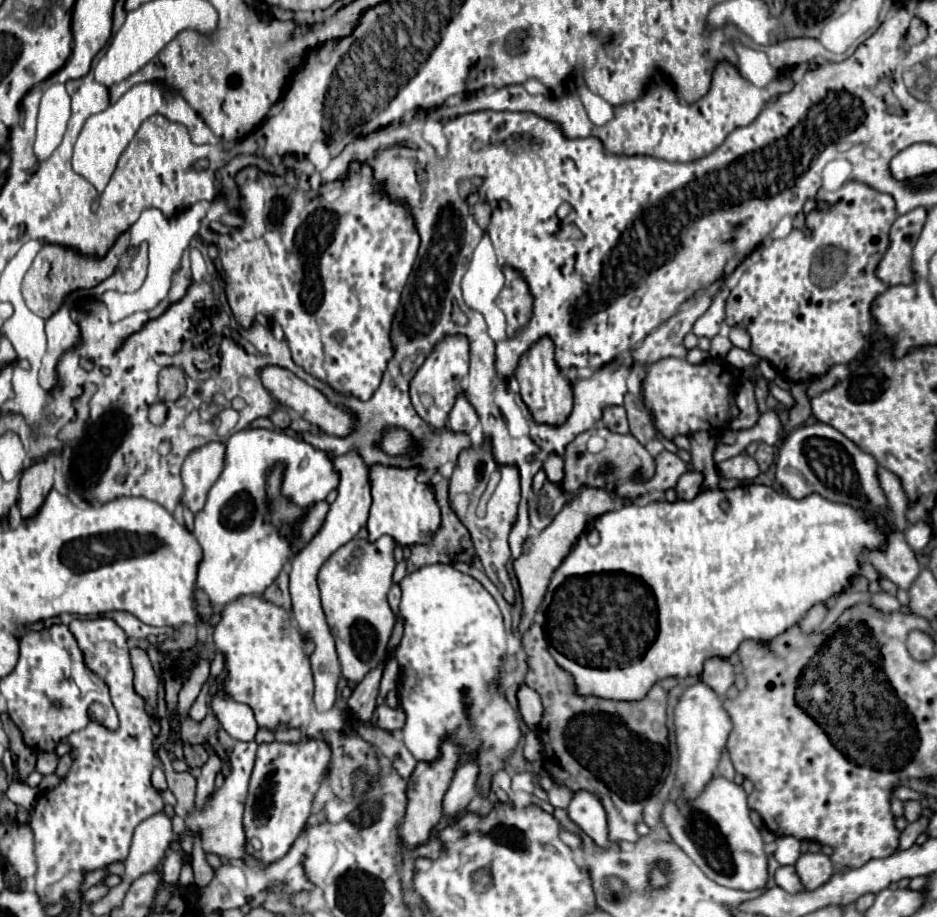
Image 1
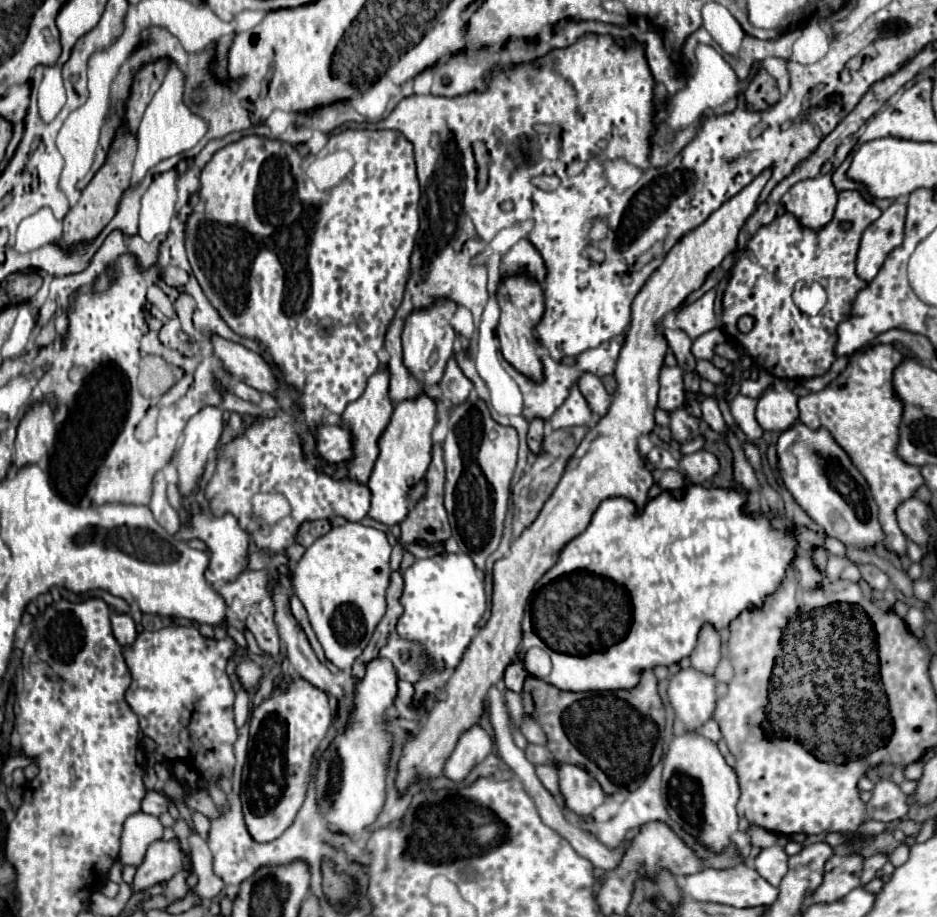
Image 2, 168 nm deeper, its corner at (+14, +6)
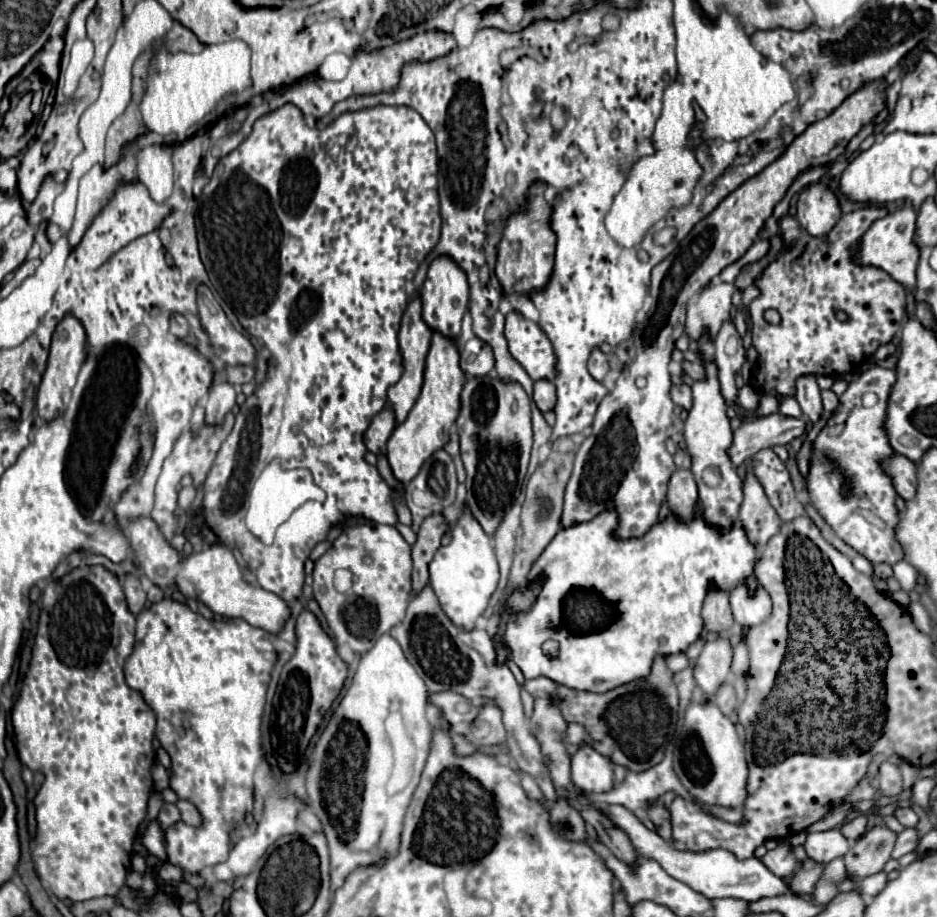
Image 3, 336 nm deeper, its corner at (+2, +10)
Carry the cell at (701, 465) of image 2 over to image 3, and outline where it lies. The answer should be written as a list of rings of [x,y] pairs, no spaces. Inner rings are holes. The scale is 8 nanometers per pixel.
[[[771,413],[767,417],[747,421],[733,433],[729,459],[733,467],[739,467],[747,457],[753,457],[759,449],[773,447],[773,445],[787,445],[803,431],[805,431],[803,419],[783,417],[779,413]]]

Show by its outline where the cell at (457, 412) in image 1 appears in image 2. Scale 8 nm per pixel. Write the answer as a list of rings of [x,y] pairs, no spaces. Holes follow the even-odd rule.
[[[455,355],[449,359],[445,375],[439,381],[439,387],[441,387],[443,395],[447,399],[451,399],[453,405],[457,405],[457,401],[465,401],[465,397],[469,397],[469,391],[473,389],[473,383],[463,375]]]

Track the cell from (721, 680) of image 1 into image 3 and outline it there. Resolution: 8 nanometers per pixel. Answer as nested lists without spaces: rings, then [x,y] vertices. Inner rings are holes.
[[[711,589],[705,603],[703,603],[701,617],[705,621],[707,631],[715,631],[719,637],[723,637],[725,631],[729,631],[729,627],[733,625],[729,595],[725,591],[713,591]]]

